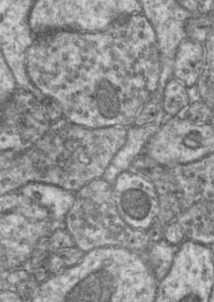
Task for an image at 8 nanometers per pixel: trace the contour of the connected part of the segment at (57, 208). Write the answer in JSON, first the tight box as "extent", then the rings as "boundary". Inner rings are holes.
{"extent":[19,183,75,225],"boundary":[[[28,183],[19,192],[46,208],[55,225],[63,225],[66,214],[75,201],[75,193],[45,183]]]}

